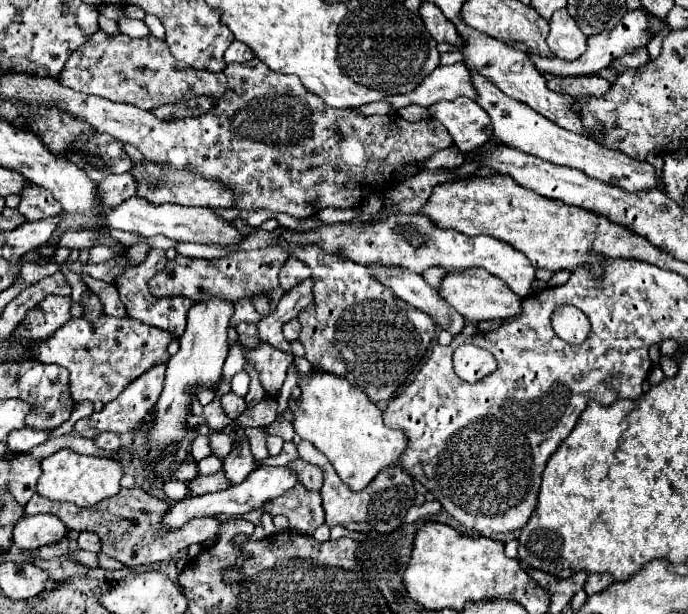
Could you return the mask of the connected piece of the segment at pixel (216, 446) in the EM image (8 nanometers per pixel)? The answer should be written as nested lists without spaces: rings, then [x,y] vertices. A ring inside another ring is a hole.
[[[199,425],[199,427],[195,427],[195,429],[197,429],[199,433],[203,433],[203,435],[209,437],[211,449],[217,458],[225,458],[231,452],[233,440],[225,433],[212,434],[210,433],[209,427],[205,427],[205,425]]]

